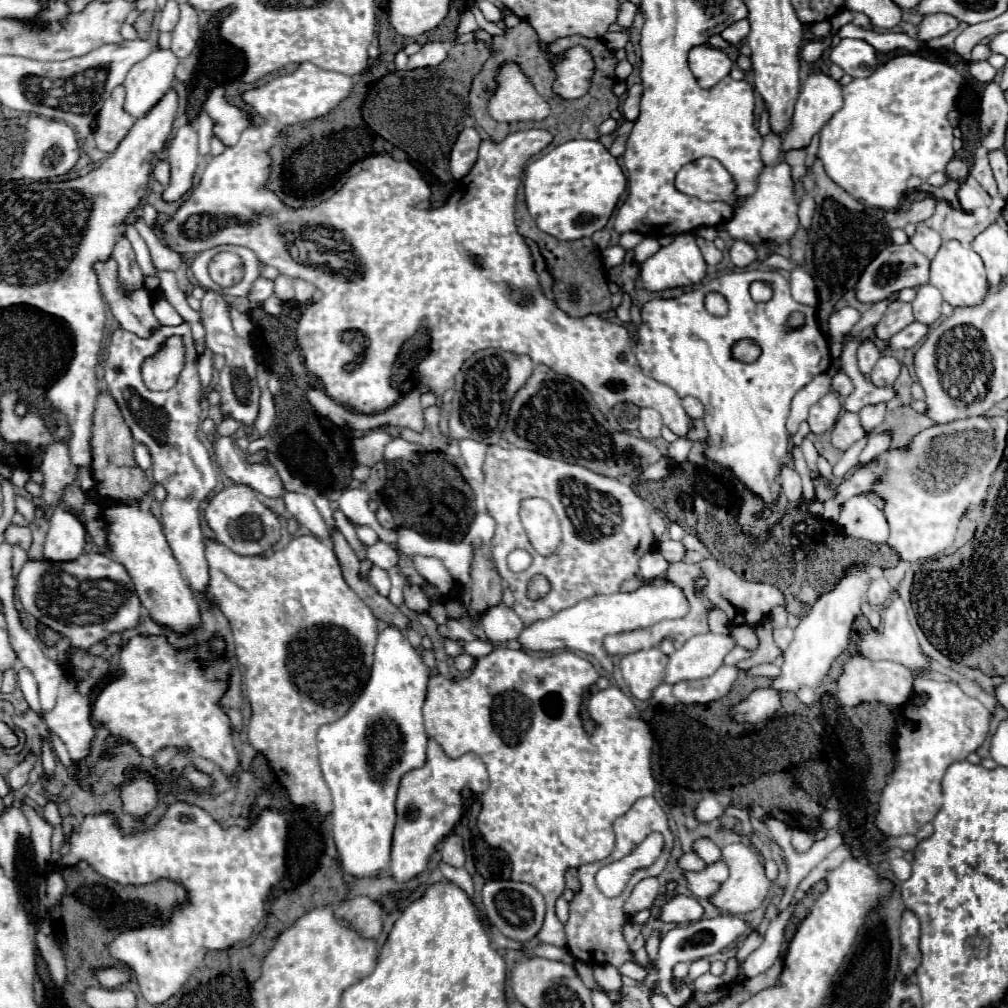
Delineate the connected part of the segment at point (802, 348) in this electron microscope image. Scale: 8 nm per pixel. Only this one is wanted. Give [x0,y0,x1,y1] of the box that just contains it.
[635,271,831,505]

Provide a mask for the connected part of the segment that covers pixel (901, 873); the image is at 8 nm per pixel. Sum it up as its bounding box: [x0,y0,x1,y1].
[891,859,911,881]

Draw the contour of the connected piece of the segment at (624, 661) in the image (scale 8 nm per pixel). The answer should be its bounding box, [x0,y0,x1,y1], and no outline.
[619,647,667,701]

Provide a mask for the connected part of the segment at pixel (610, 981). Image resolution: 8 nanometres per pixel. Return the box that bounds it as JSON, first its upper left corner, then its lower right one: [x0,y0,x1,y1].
[595,965,621,991]

